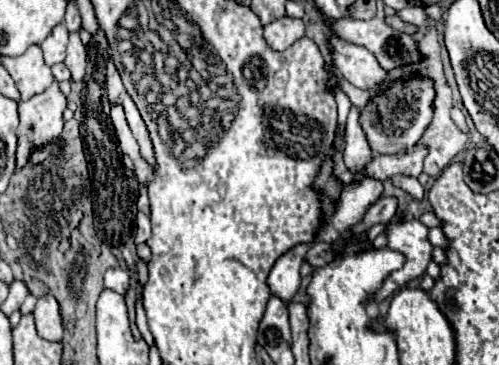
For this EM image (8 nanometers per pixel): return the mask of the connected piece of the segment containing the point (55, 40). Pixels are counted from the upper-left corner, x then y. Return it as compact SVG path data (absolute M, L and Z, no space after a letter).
M58 24L52 28L50 36L40 44L44 50L44 60L48 66L64 62L66 58L66 46L68 46L68 30L64 24Z

